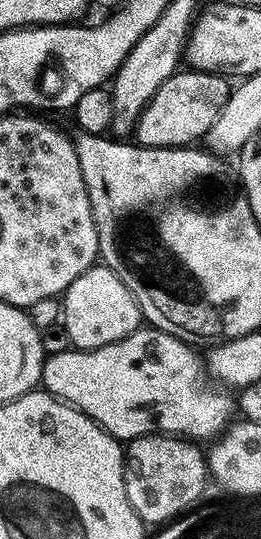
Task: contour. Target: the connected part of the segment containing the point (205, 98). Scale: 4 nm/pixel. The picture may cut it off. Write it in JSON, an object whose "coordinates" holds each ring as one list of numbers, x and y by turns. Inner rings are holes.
{"coordinates":[[179,70,169,76,140,114,133,130,137,143,144,148,180,148,201,141,228,102,232,84,226,79,217,72,197,70]]}

